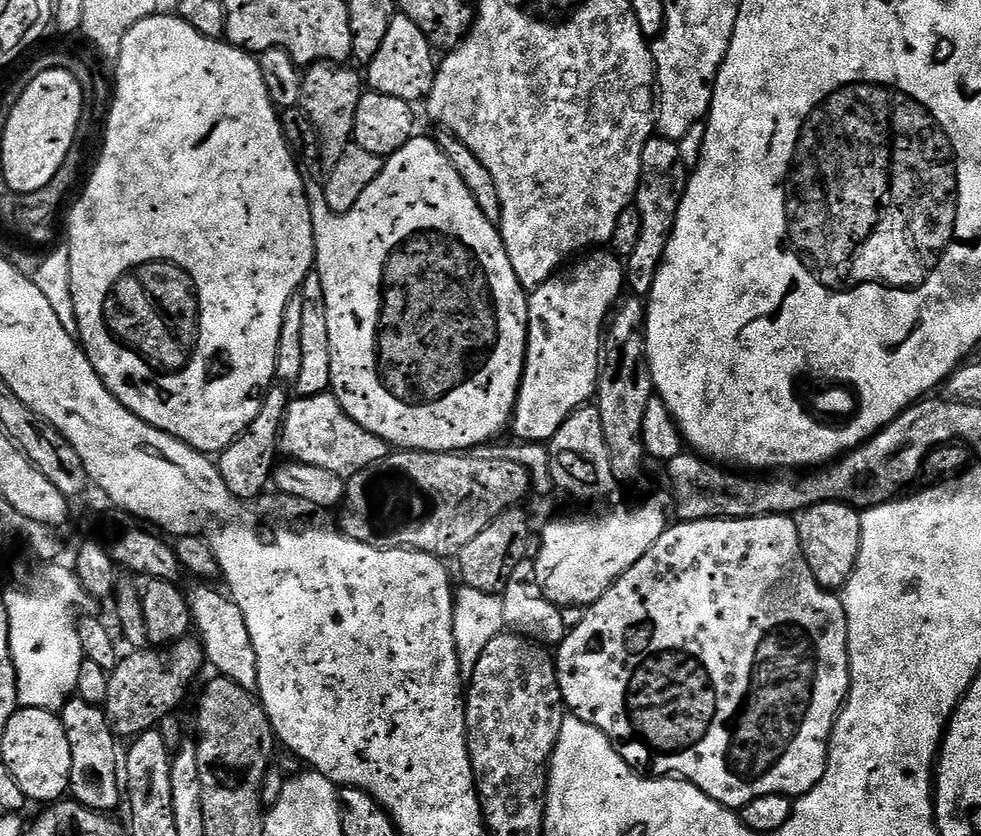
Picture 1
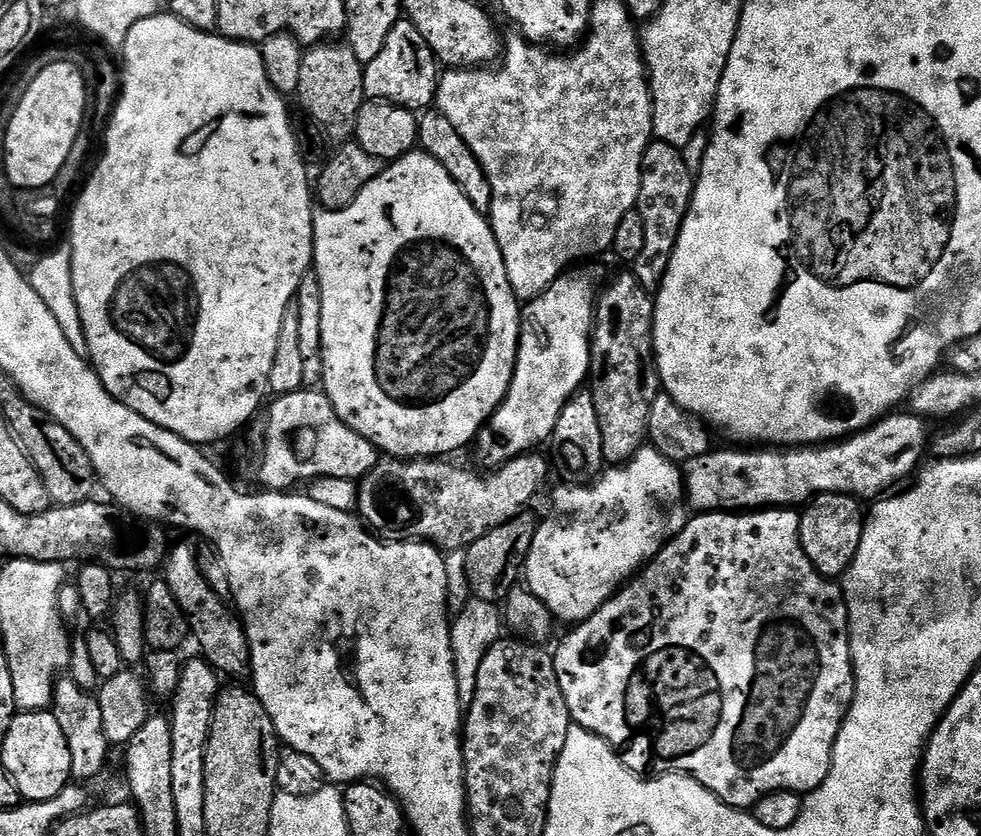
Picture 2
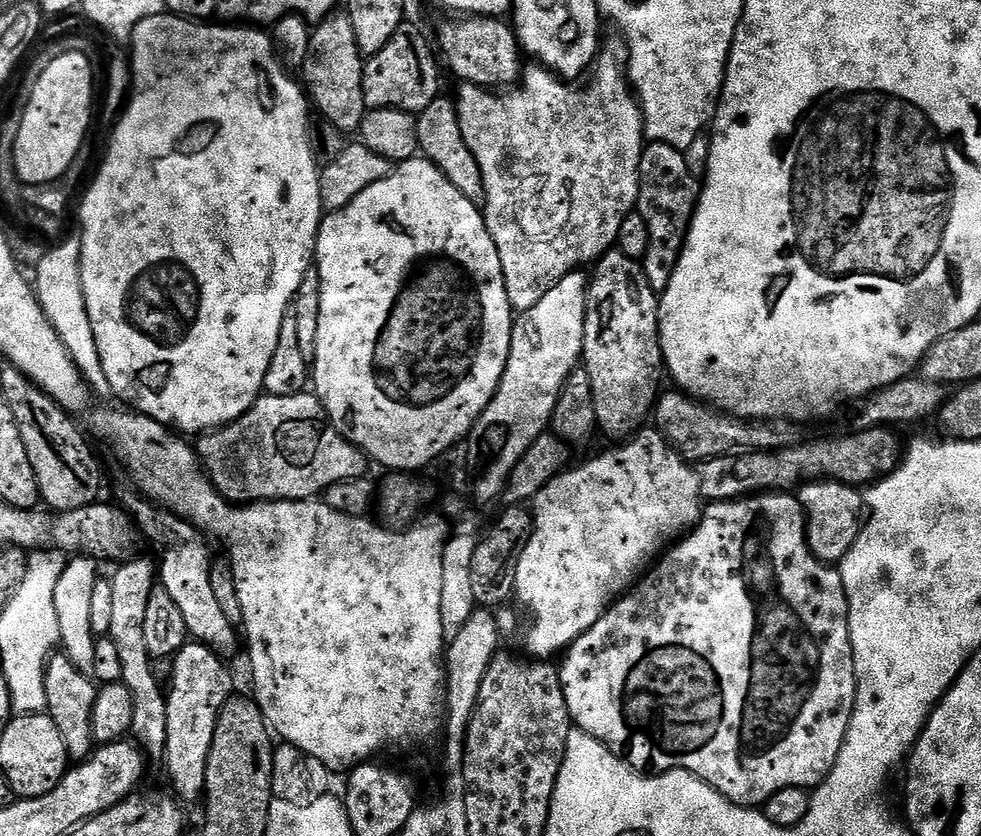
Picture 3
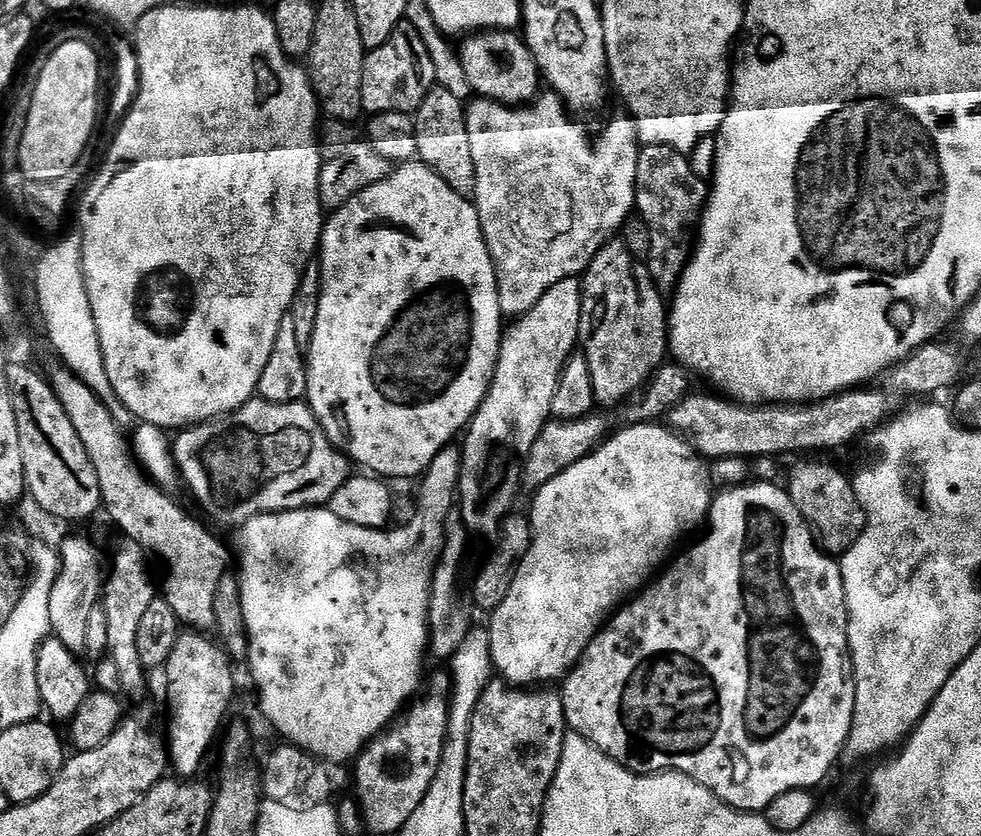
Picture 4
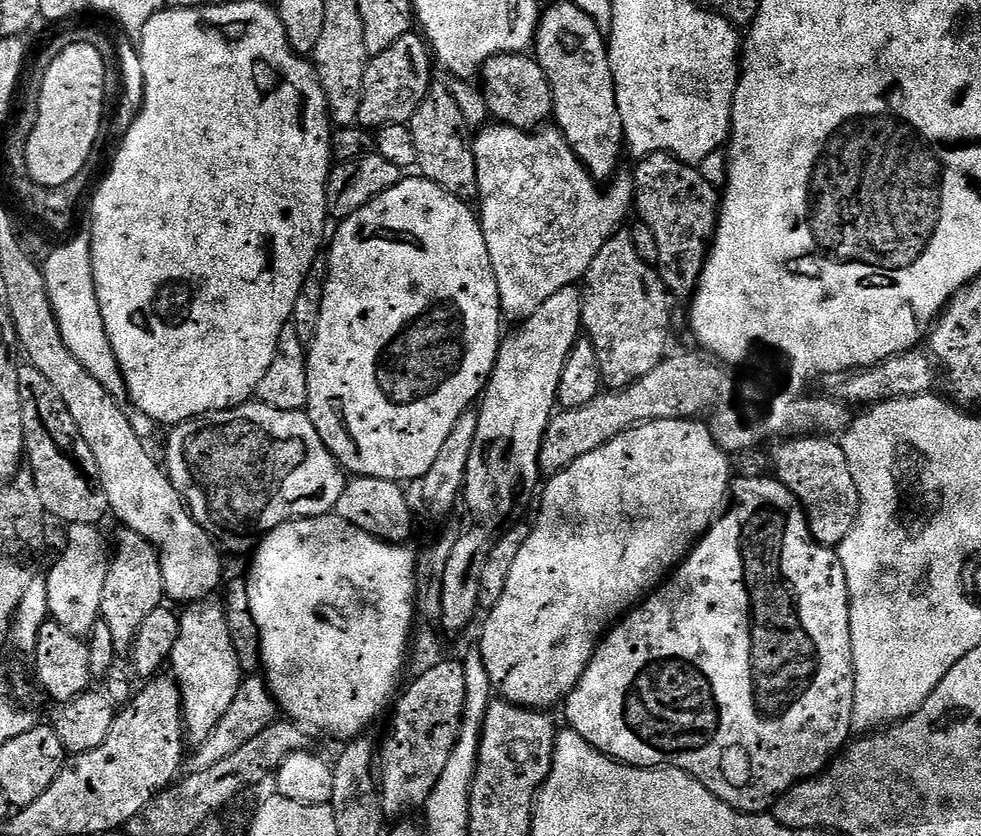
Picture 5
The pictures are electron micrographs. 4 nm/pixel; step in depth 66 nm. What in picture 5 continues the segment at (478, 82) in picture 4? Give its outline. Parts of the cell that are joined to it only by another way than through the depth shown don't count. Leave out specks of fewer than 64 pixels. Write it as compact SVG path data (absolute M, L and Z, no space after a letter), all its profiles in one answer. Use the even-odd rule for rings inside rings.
M505 54L503 56L491 56L482 65L482 77L484 76L484 100L488 108L493 112L495 119L501 124L509 124L512 128L536 130L547 125L553 119L552 114L552 87L542 70L542 66L535 58L528 54Z

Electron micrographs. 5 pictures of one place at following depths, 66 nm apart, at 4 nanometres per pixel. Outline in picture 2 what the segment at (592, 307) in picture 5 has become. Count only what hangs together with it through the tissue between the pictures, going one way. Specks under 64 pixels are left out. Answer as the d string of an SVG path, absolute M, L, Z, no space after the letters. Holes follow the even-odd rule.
M628 270L605 283L596 302L596 322L592 325L592 370L590 391L594 410L598 410L598 430L602 430L602 450L609 465L625 464L648 440L650 406L662 394L660 375L656 369L656 351L652 341L652 327L656 306L653 293L638 282L635 271Z

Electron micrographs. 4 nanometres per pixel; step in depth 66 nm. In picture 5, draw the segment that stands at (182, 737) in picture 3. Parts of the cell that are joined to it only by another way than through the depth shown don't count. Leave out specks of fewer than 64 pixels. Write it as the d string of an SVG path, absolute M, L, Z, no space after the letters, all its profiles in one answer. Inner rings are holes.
M209 598L193 602L179 613L178 642L174 642L170 661L170 675L180 691L186 740L192 746L206 742L214 726L222 722L222 714L230 710L230 702L234 702L234 694L238 694L242 679L238 654L234 654L234 642L230 638L230 626L226 626L224 605L214 601Z

